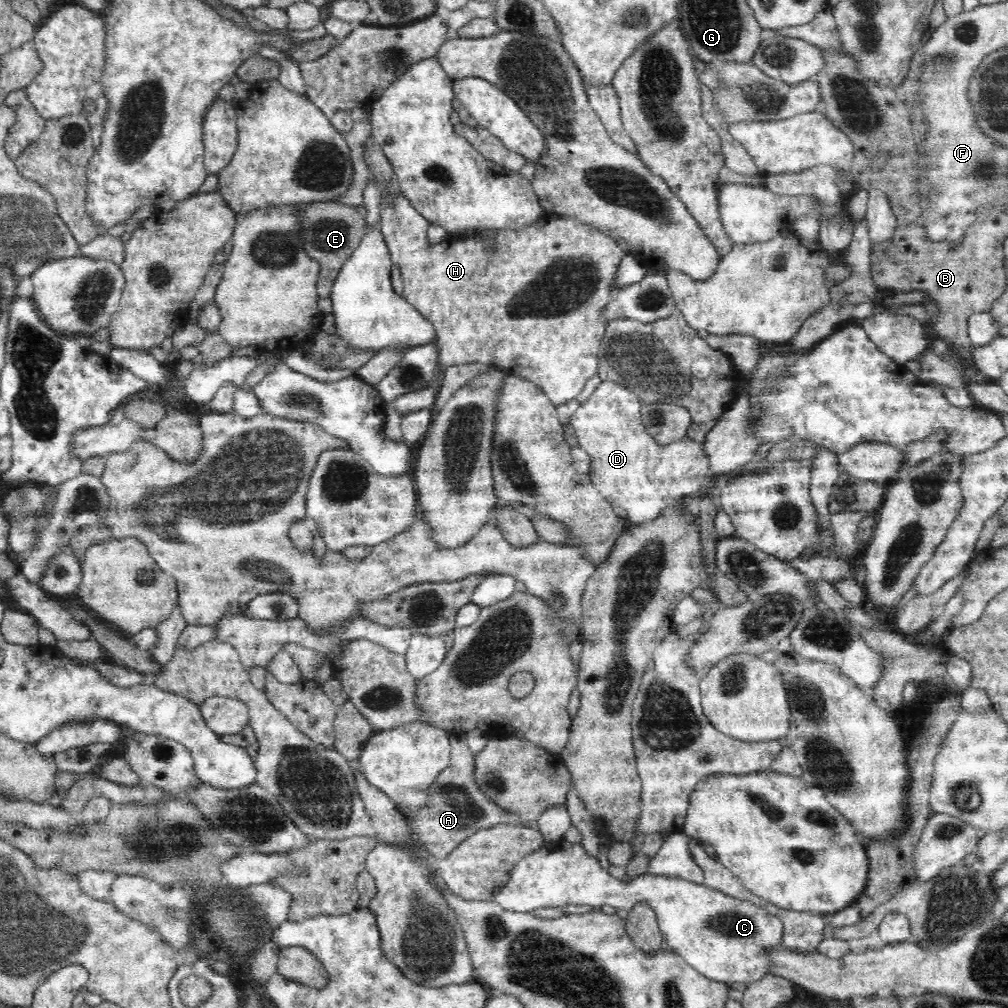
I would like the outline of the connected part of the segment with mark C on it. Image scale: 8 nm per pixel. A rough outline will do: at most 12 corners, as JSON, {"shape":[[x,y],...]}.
{"shape":[[544,842],[495,895],[521,913],[650,903],[706,979],[770,974],[781,918],[705,883],[617,880],[581,843]]}

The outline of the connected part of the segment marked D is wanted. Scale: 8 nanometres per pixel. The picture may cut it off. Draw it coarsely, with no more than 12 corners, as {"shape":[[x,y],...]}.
{"shape":[[602,381],[572,415],[589,478],[629,525],[710,475],[704,445],[662,446],[644,402]]}

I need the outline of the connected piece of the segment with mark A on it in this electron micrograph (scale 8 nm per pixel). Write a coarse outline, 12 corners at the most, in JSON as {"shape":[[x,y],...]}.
{"shape":[[450,732],[451,761],[411,830],[435,861],[478,830],[525,822],[475,783],[475,754]]}

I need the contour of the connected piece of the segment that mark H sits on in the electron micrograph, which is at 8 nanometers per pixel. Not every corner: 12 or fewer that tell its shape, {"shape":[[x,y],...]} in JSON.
{"shape":[[395,176],[380,229],[437,334],[555,406],[598,374],[626,251],[546,212],[430,243]]}

